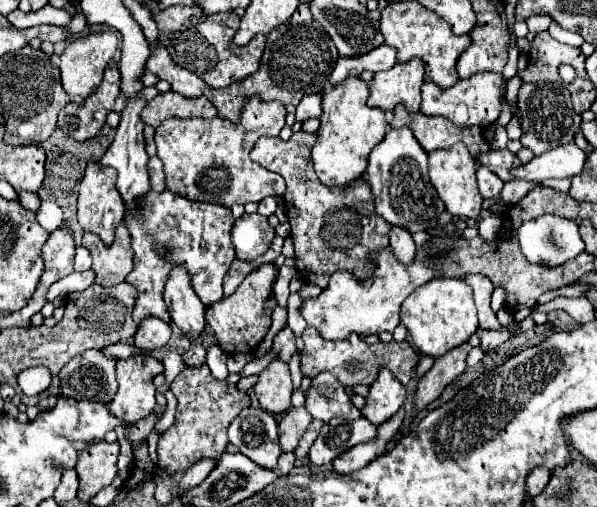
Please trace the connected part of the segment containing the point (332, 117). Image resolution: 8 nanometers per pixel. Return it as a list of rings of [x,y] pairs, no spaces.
[[[359,77],[345,79],[343,83],[337,83],[329,93],[323,95],[321,127],[317,131],[317,143],[313,145],[311,157],[317,177],[329,187],[347,185],[363,177],[371,149],[377,143],[381,143],[387,131],[385,113],[367,107],[367,97],[369,97],[369,85]]]

